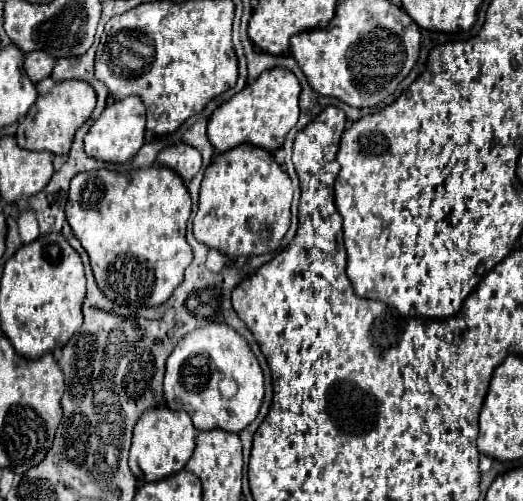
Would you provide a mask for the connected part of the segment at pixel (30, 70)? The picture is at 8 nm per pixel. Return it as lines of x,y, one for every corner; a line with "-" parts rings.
33,51
25,57
25,73
33,83
39,83
51,75
55,67
55,59
45,51

